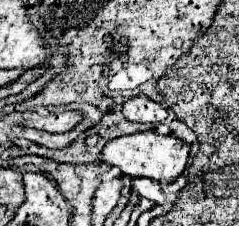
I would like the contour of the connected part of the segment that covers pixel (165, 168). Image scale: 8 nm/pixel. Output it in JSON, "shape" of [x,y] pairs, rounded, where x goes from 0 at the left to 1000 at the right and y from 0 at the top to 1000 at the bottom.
{"shape":[[[644,575],[502,602],[460,619],[427,664],[427,717],[494,735],[519,779],[552,788],[636,788],[661,805],[728,805],[778,743],[795,646],[736,602],[669,602]]]}

